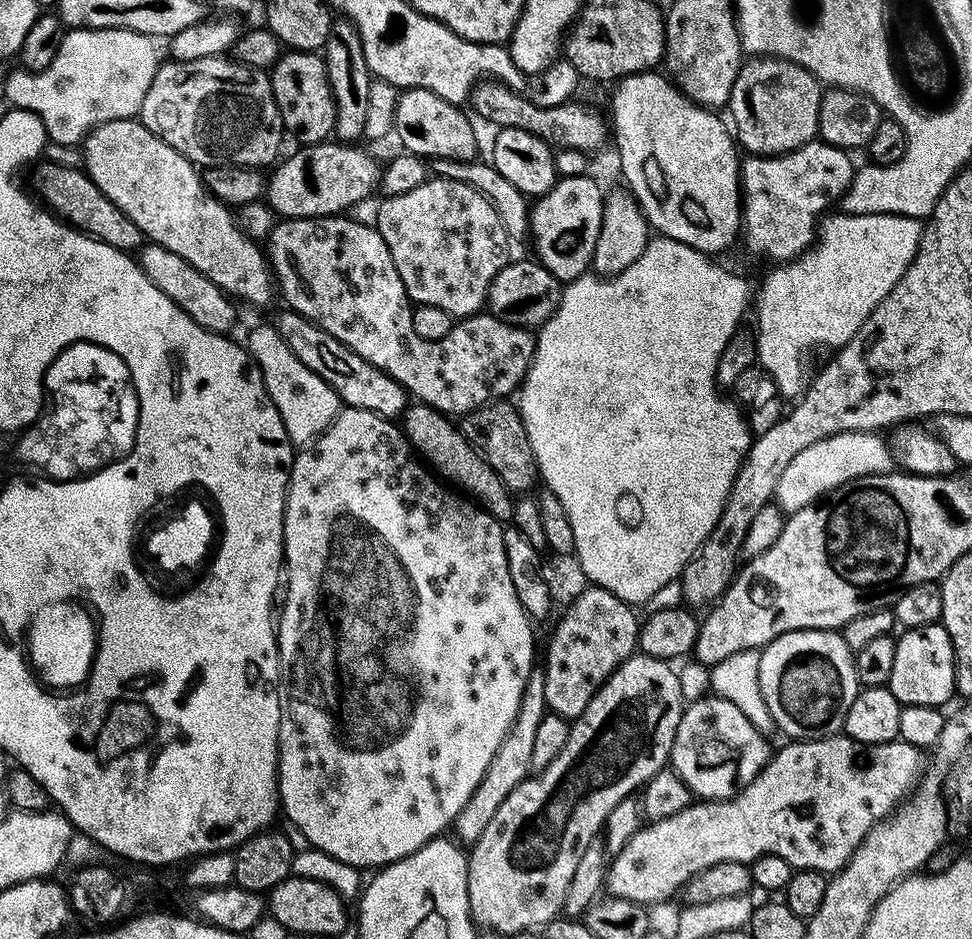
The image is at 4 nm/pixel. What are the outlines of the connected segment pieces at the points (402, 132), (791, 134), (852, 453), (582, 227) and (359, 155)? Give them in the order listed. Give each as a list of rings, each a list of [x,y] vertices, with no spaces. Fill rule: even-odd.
[[[405,88],[399,93],[392,131],[400,139],[400,148],[432,160],[477,159],[476,132],[468,121],[469,113],[459,104],[446,102],[430,90]],[[468,115],[468,116],[467,116]]]
[[[757,56],[741,63],[738,78],[734,78],[734,90],[726,105],[727,111],[732,111],[730,124],[734,129],[737,145],[743,151],[745,148],[745,153],[753,156],[781,156],[798,150],[804,144],[813,143],[817,139],[819,130],[821,93],[821,81],[801,64],[781,60],[779,56]]]
[[[846,431],[802,450],[790,465],[786,466],[785,473],[779,479],[774,497],[777,507],[791,514],[823,499],[841,485],[858,477],[875,476],[891,471],[894,466],[891,447],[879,436],[881,435],[876,432]]]
[[[591,175],[557,179],[547,194],[535,197],[528,214],[530,245],[536,251],[533,252],[535,259],[562,282],[577,280],[592,267],[606,199],[605,189],[600,189],[599,182],[592,179]]]
[[[325,142],[301,147],[301,152],[293,154],[289,160],[281,159],[275,165],[276,173],[266,180],[266,201],[280,218],[299,218],[302,216],[334,216],[347,213],[351,204],[360,204],[373,191],[377,191],[381,165],[364,148],[356,148],[352,142]]]

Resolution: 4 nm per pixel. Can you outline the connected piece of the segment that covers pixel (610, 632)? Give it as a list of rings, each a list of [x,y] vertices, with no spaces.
[[[588,586],[576,601],[563,609],[564,617],[556,624],[548,640],[546,702],[549,713],[571,722],[590,706],[590,698],[618,670],[626,658],[637,651],[641,621],[636,620],[633,605],[619,600],[610,590]]]

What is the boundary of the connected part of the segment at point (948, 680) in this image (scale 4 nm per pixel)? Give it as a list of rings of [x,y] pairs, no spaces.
[[[927,624],[921,628],[909,628],[896,642],[894,650],[894,671],[886,685],[898,698],[900,705],[944,706],[956,692],[956,659],[950,634],[943,624]]]

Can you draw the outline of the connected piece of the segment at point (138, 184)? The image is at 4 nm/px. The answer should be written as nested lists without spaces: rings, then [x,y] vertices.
[[[139,119],[111,120],[100,124],[88,133],[82,142],[84,148],[83,171],[89,178],[138,226],[138,230],[151,243],[166,246],[166,250],[174,250],[178,258],[186,258],[194,270],[206,274],[210,282],[217,284],[220,289],[227,292],[229,297],[237,301],[245,300],[248,304],[268,304],[274,296],[274,277],[265,249],[257,241],[249,239],[237,224],[237,217],[229,205],[224,204],[214,194],[208,192],[197,165],[178,154],[174,146],[162,142],[158,134],[146,130]]]

